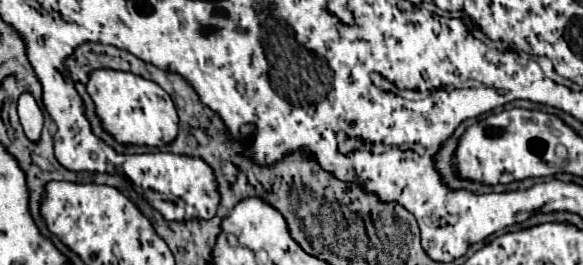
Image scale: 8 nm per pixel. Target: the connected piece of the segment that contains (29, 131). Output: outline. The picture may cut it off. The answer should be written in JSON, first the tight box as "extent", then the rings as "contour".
{"extent":[18,93,42,141],"contour":[[[22,93],[20,95],[18,115],[20,115],[20,123],[24,127],[26,137],[30,141],[38,141],[40,139],[40,131],[42,131],[42,111],[40,111],[38,103],[34,101],[34,97],[30,93]]]}

